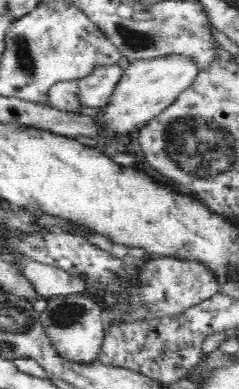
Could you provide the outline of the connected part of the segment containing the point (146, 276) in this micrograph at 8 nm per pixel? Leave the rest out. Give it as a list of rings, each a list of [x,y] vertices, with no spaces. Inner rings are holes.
[[[162,256],[146,259],[139,268],[139,289],[133,289],[133,297],[125,299],[113,307],[103,306],[103,325],[106,327],[115,320],[139,321],[155,315],[177,314],[189,306],[209,299],[220,291],[221,283],[215,270],[211,270],[203,260]]]

